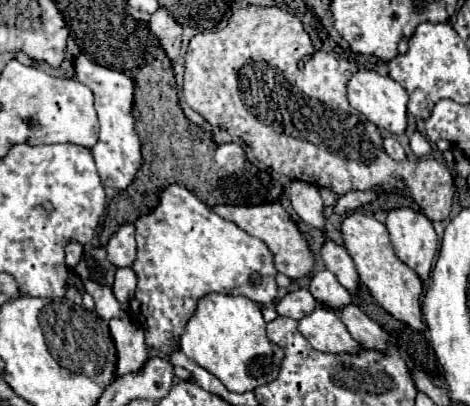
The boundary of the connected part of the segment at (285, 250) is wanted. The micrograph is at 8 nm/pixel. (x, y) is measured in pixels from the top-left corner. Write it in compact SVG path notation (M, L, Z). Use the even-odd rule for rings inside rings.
M279 202L247 204L247 206L245 204L217 204L217 206L211 206L211 210L217 216L235 222L247 234L263 240L267 244L267 248L271 250L271 254L273 254L273 262L275 262L277 272L281 272L281 274L289 276L291 280L295 280L295 278L301 278L301 276L305 276L313 270L311 250L309 250L303 234L299 232L297 224L291 220L289 212Z

